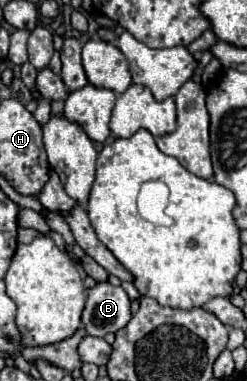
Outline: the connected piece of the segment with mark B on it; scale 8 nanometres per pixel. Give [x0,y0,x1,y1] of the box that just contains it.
[82,282,130,338]

